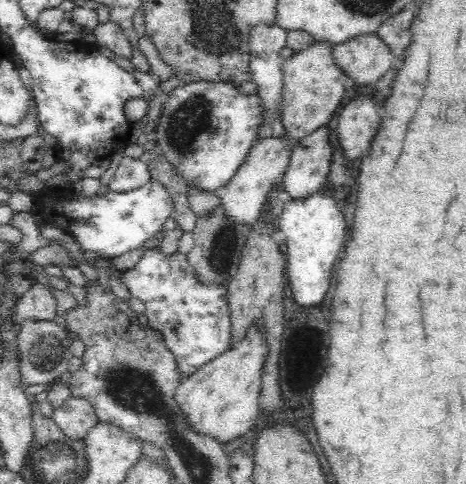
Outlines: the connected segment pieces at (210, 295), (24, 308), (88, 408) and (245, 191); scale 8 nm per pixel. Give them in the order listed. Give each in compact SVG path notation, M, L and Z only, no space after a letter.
M159 247L149 248L132 270L118 271L115 277L128 288L132 297L146 305L148 323L151 328L162 332L164 345L173 354L182 379L195 374L204 364L232 347L227 287L198 282L187 253L178 252L164 258Z
M34 283L30 290L18 300L14 312L10 314L14 329L20 330L25 320L54 320L56 301L50 291L40 284Z
M68 397L50 418L64 437L83 442L98 420L93 406L83 398Z
M268 137L260 140L251 148L244 164L235 172L226 186L215 192L220 199L221 208L224 208L226 220L232 220L233 224L245 224L254 226L258 222L258 217L262 214L262 208L266 204L266 194L270 190L270 184L275 179L282 180L284 170L288 166L290 151L289 138L276 140Z

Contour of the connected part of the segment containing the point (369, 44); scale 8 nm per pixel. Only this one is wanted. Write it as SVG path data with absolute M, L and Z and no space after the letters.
M373 33L333 46L331 55L334 64L347 76L349 84L360 88L373 86L396 66L393 53Z

